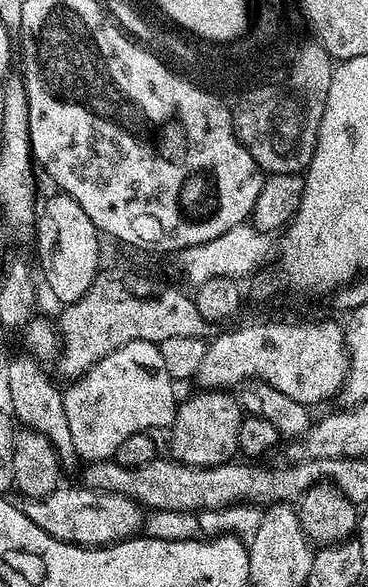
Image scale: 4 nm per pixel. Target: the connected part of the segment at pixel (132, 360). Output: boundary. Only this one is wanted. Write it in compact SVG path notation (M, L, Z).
M132 341L104 357L91 371L73 380L65 388L62 400L64 413L68 413L68 429L72 429L72 445L76 449L79 460L113 459L120 444L132 437L132 433L141 431L150 433L153 427L169 428L174 421L176 398L174 387L176 380L164 369L164 357L159 344L148 341Z

